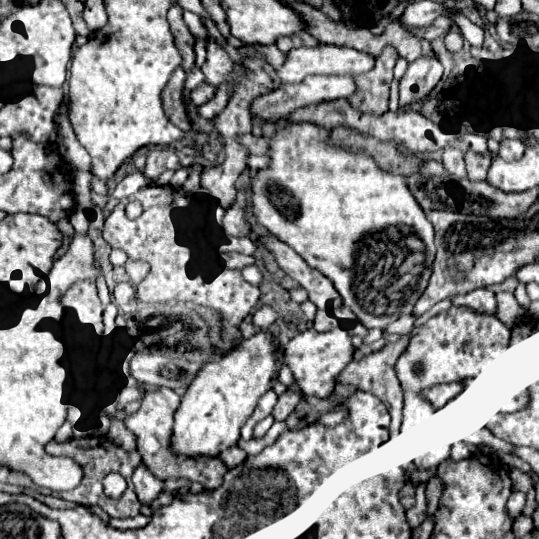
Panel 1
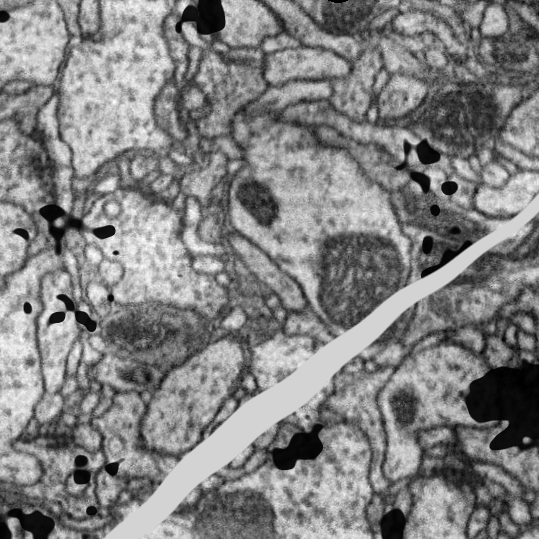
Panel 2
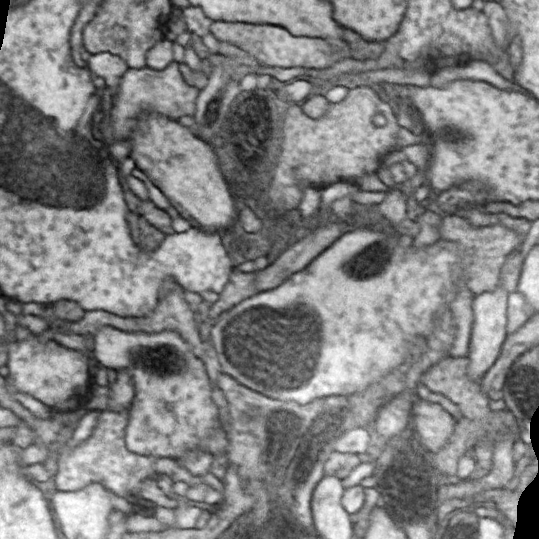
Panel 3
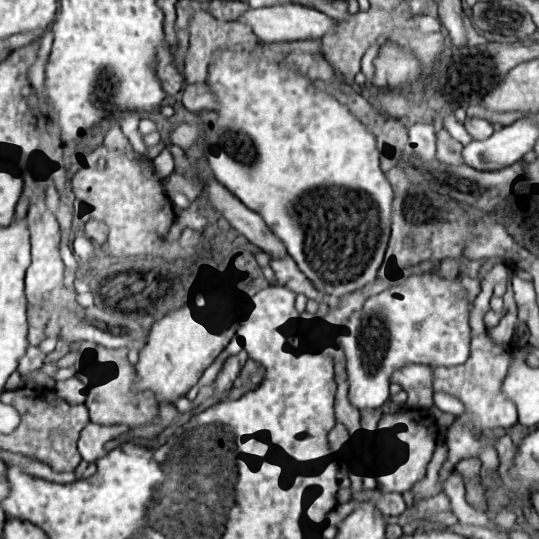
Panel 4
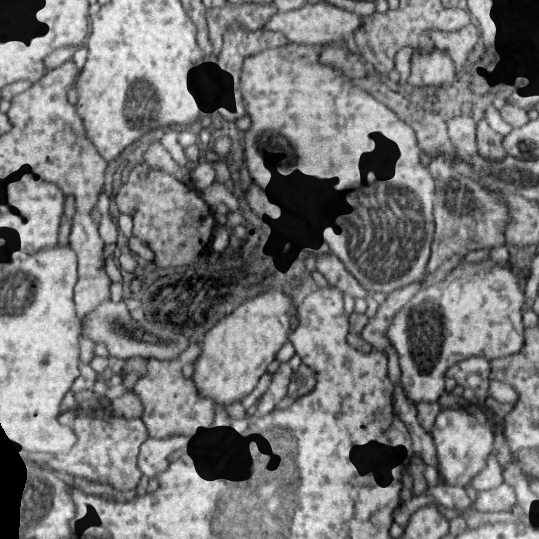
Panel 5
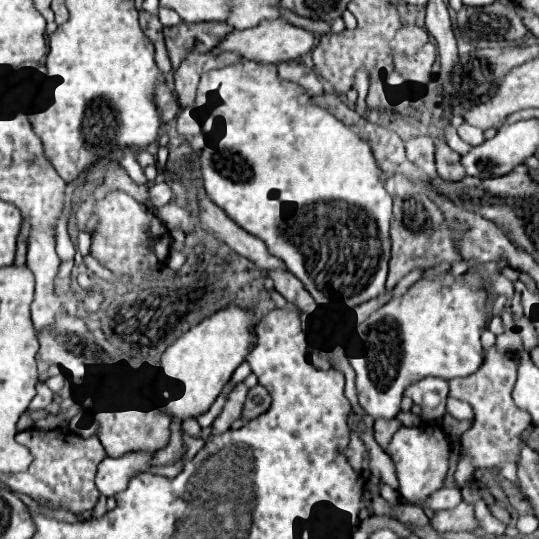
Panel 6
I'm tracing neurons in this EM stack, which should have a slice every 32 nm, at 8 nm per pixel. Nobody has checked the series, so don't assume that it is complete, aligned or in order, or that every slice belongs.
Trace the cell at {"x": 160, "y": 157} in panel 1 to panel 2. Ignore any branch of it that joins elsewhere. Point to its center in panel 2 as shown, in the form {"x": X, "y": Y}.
{"x": 142, "y": 164}

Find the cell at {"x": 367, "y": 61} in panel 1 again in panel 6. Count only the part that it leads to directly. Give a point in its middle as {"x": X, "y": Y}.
{"x": 273, "y": 41}

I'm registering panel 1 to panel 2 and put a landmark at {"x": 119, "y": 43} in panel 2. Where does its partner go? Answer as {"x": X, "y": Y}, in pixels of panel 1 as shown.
{"x": 124, "y": 38}

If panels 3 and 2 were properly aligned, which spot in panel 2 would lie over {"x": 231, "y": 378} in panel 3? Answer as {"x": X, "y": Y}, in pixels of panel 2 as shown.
{"x": 408, "y": 329}

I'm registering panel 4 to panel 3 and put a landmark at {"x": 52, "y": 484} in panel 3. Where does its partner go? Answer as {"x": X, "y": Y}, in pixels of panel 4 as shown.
{"x": 513, "y": 429}

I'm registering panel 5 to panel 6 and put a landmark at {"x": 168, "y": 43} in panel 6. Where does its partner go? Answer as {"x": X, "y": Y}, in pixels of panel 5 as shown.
{"x": 211, "y": 24}

